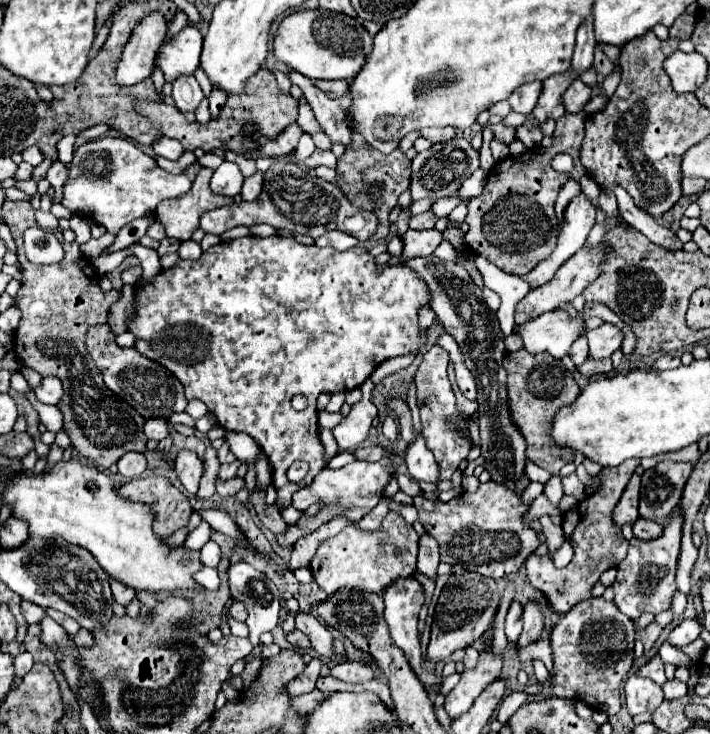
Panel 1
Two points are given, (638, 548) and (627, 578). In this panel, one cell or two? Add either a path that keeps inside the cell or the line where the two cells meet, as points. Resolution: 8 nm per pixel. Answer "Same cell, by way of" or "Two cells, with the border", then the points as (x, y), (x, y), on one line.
Same cell, by way of (635, 563)

